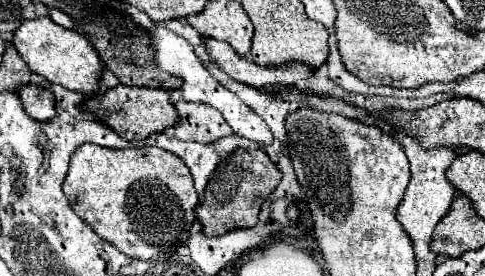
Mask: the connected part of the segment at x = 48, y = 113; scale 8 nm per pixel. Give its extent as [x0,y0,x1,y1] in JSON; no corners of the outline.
[19,85,55,123]

